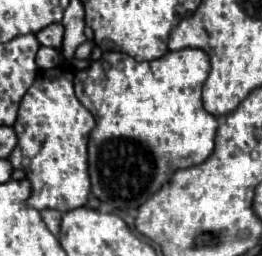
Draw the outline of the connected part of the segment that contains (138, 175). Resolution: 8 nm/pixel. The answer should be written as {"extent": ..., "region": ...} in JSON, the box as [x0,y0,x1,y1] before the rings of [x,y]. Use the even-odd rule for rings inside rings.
{"extent":[74,48,218,210],"region":[[[184,48],[178,52],[168,52],[166,56],[152,60],[150,62],[136,62],[132,56],[124,54],[124,52],[104,52],[100,60],[92,62],[90,68],[80,70],[74,74],[74,90],[76,90],[76,98],[92,112],[92,116],[96,118],[96,126],[90,134],[90,142],[88,142],[88,164],[90,164],[90,182],[92,182],[92,194],[110,204],[116,210],[136,210],[142,202],[146,202],[146,198],[150,198],[150,194],[156,194],[168,180],[170,176],[178,170],[178,168],[190,168],[196,164],[202,164],[214,150],[214,138],[216,138],[216,128],[218,128],[218,120],[216,116],[208,114],[202,106],[202,86],[208,78],[210,72],[210,58],[204,50],[200,48]]]}

